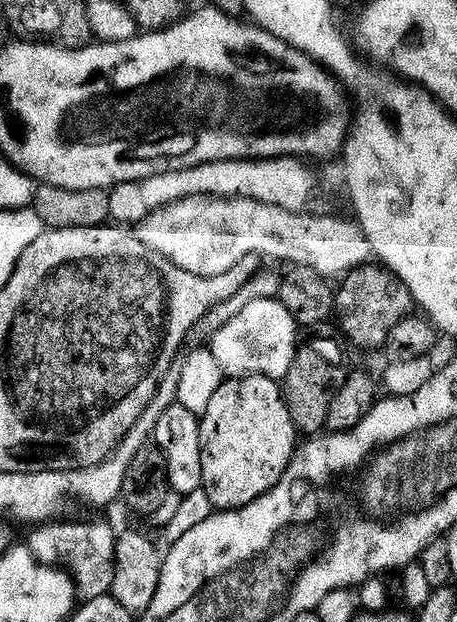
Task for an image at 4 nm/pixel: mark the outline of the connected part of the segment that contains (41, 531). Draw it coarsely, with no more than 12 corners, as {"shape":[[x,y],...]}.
{"shape":[[46,522],[29,553],[72,576],[81,600],[106,595],[115,578],[115,528]]}

